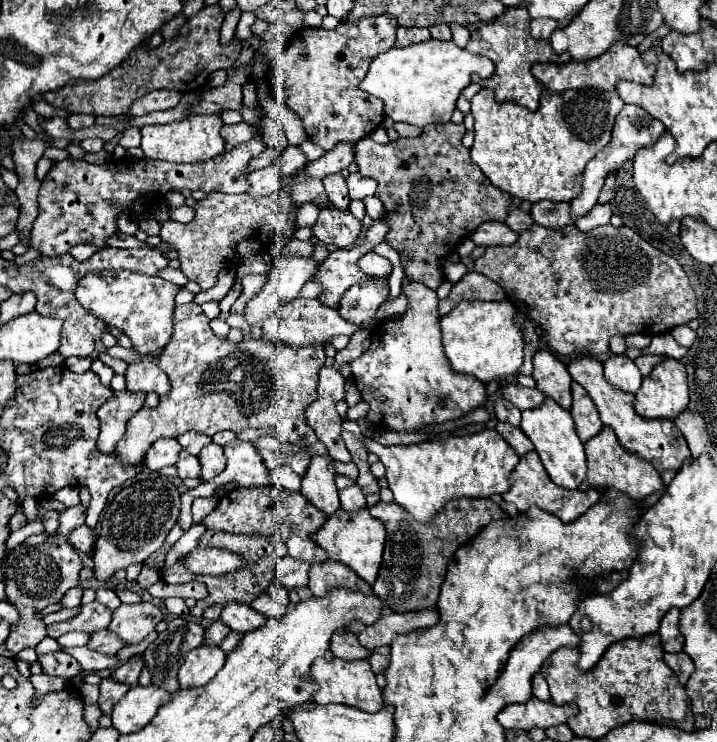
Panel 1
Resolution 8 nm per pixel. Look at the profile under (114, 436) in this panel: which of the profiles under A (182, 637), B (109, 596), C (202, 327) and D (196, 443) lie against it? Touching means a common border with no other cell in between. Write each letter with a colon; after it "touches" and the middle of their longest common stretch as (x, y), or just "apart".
A: apart
B: apart
C: touches (126, 426)
D: apart

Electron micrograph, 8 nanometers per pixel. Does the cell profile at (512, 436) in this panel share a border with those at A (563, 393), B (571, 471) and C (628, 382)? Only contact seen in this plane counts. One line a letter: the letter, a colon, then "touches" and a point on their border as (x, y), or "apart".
A: apart
B: touches (526, 436)
C: apart

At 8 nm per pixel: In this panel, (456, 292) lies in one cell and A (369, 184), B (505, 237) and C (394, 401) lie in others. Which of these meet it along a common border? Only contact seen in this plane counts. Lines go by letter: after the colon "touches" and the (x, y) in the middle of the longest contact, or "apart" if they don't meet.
A: apart
B: apart
C: touches (438, 308)

